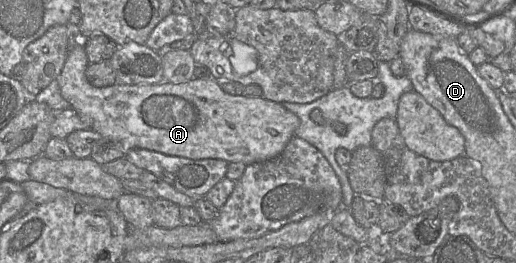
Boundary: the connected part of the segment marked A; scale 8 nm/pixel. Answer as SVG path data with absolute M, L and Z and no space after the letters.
M75 38L75 42L71 45L65 64L59 76L57 82L59 85L60 93L62 97L70 104L70 107L74 109L81 117L88 119L90 128L99 133L104 139L110 141L117 148L120 148L125 154L131 149L147 149L156 151L170 156L184 157L193 160L199 159L222 159L228 163L242 162L246 165L261 162L271 159L279 155L288 141L295 136L296 129L299 126L299 118L292 112L285 109L281 103L270 101L262 97L249 97L249 96L232 96L224 92L217 80L214 78L193 78L188 82L173 84L168 82L160 82L155 84L138 84L138 85L126 85L116 83L107 87L94 87L92 86L85 75L87 66L89 65L88 58L84 49L83 40Z

